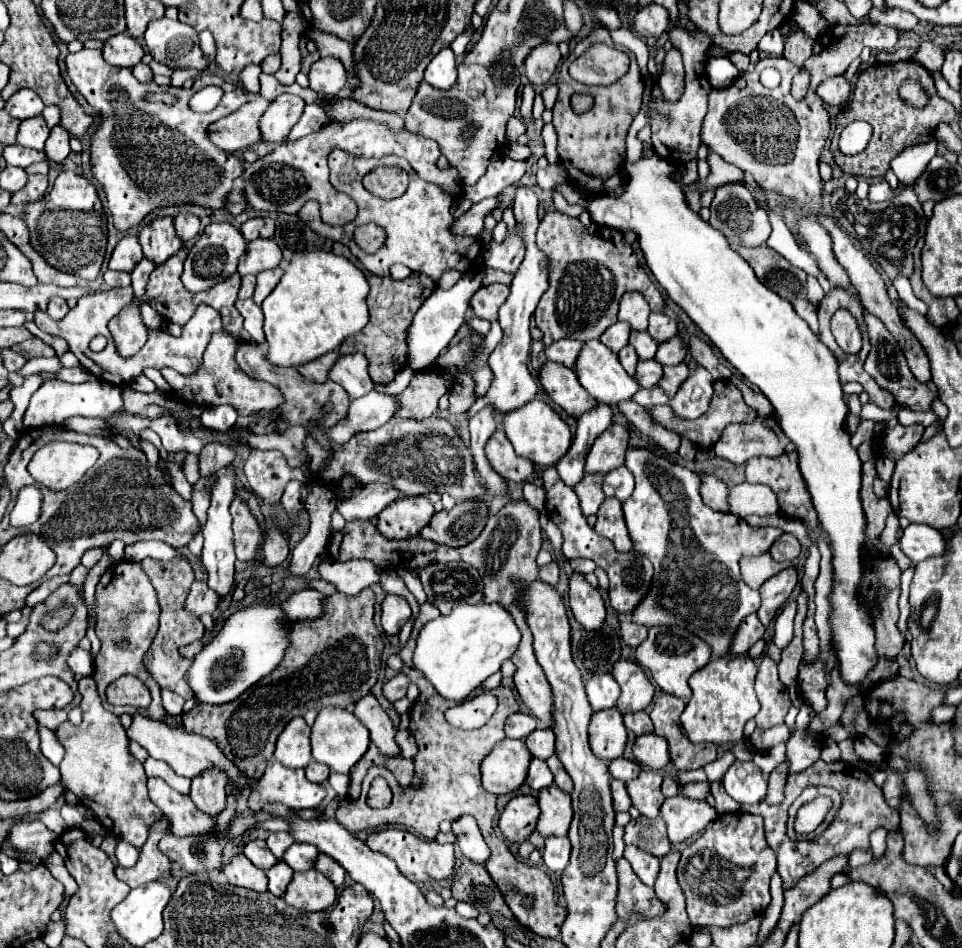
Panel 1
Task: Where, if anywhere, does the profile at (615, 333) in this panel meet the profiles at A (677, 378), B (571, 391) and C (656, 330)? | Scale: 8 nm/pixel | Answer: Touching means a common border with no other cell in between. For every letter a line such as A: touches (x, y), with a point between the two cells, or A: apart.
A: apart
B: apart
C: apart

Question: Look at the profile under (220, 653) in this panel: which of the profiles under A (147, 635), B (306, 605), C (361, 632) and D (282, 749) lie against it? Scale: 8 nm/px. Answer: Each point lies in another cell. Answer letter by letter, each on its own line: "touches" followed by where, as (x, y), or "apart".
A: apart
B: touches (285, 611)
C: touches (260, 679)
D: apart

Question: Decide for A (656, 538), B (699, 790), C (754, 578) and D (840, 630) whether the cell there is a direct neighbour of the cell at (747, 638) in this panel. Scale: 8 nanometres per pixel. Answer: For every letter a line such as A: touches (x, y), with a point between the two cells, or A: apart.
A: touches (736, 633)
B: apart
C: apart
D: apart

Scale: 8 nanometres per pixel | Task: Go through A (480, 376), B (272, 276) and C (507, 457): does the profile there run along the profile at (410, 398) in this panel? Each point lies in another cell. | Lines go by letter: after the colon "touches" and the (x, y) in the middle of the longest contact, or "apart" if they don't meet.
A: apart
B: apart
C: apart

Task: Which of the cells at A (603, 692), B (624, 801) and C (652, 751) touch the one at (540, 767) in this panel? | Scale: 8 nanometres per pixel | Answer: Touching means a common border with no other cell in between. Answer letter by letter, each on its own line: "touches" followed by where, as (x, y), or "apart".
A: apart
B: apart
C: apart

